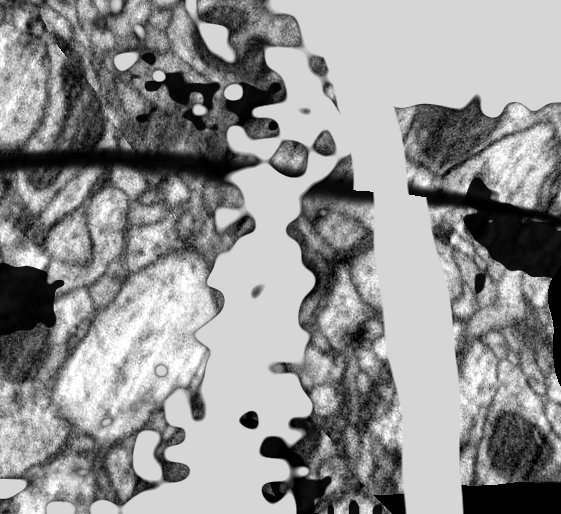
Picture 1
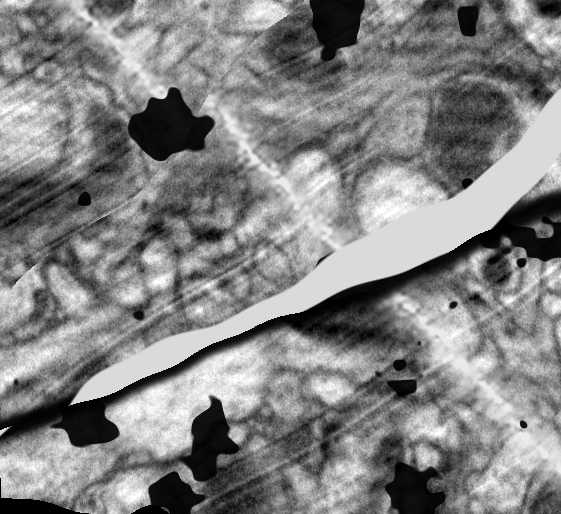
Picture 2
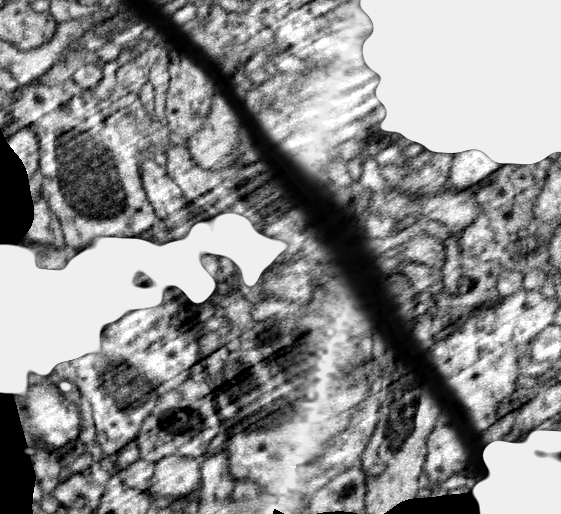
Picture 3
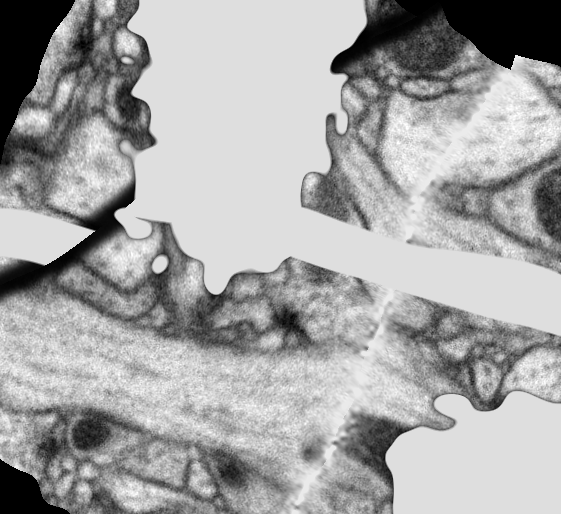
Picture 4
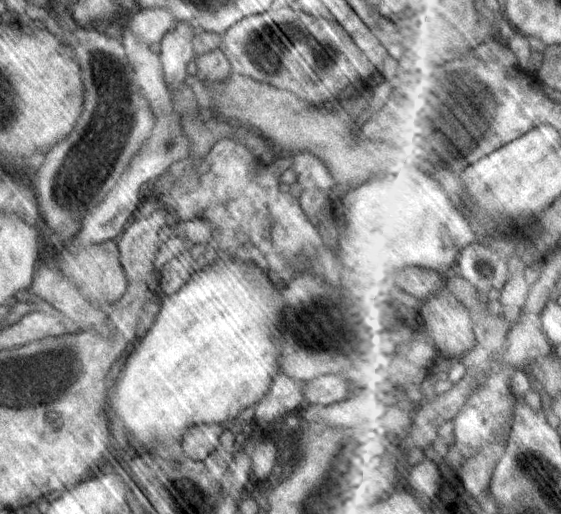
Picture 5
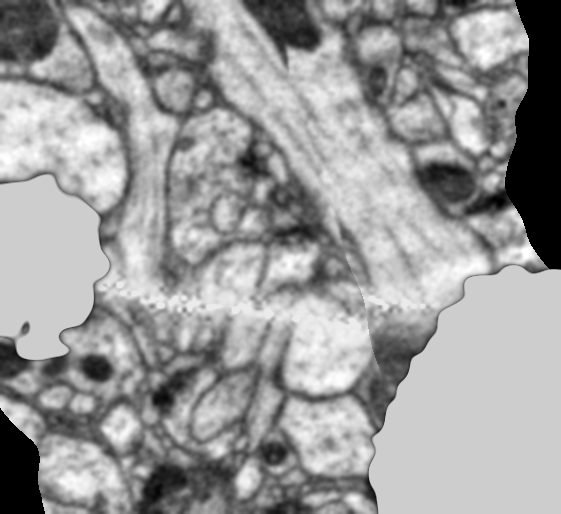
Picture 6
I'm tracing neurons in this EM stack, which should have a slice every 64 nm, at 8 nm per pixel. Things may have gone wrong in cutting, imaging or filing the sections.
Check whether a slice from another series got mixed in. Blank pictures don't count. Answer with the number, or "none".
3

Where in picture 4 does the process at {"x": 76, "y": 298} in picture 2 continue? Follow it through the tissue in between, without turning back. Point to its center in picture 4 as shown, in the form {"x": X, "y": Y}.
{"x": 486, "y": 376}

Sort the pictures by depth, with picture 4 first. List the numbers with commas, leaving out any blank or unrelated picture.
4, 6, 2, 1, 5

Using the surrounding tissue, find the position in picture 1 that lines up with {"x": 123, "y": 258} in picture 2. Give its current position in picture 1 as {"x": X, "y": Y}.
{"x": 72, "y": 210}

